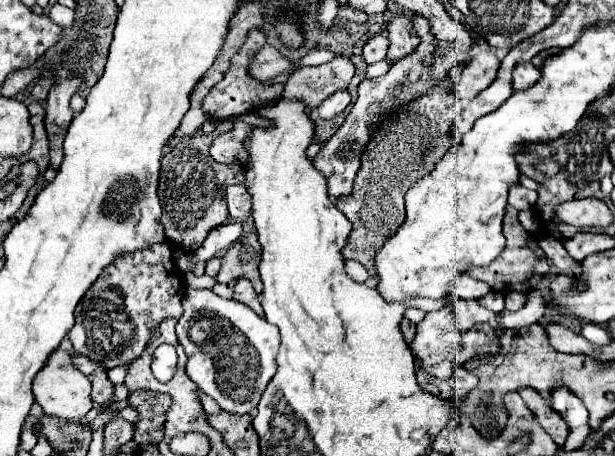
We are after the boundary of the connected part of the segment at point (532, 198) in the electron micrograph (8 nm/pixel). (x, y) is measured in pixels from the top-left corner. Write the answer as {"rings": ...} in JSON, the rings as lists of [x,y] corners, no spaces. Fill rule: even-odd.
{"rings":[[[514,184],[508,192],[508,204],[514,206],[516,210],[530,210],[536,204],[536,192],[524,188],[522,184]]]}

